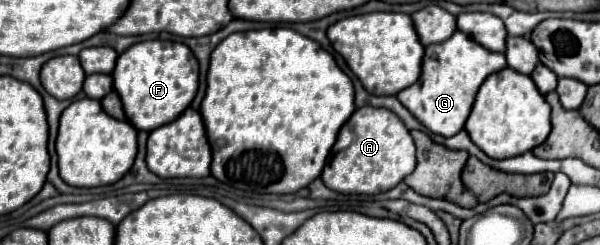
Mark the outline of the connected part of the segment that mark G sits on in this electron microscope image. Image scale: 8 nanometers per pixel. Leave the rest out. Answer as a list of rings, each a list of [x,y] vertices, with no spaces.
[[[456,30],[448,40],[440,44],[426,46],[422,76],[408,88],[396,94],[396,98],[410,110],[410,114],[422,122],[430,132],[440,136],[454,136],[464,128],[464,122],[474,104],[474,96],[480,84],[492,72],[498,72],[506,66],[502,52],[492,52],[474,42],[464,32]]]

